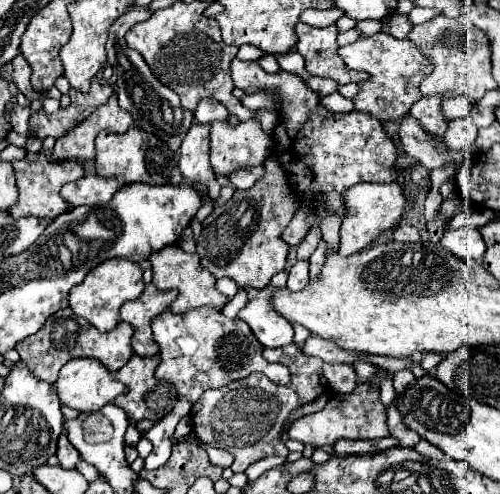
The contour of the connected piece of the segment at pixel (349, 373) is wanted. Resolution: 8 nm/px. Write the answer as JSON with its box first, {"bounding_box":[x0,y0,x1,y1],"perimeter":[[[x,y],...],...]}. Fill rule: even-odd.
{"bounding_box":[323,365,357,393],"perimeter":[[[323,365],[325,377],[335,393],[351,393],[357,385],[357,375],[353,365]]]}

